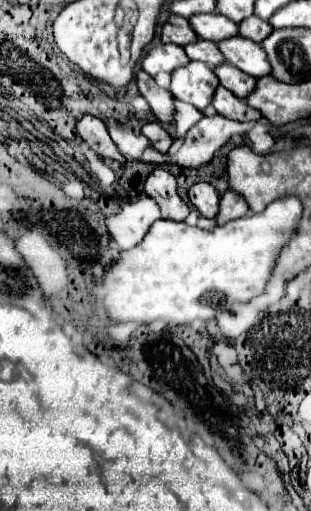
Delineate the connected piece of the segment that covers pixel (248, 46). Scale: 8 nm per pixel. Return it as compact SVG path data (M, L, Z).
M236 35L236 37L230 37L228 41L220 41L218 49L222 51L222 55L226 57L228 63L236 65L244 73L250 73L254 77L264 77L264 75L272 73L270 61L268 61L262 45L258 45L250 39Z

